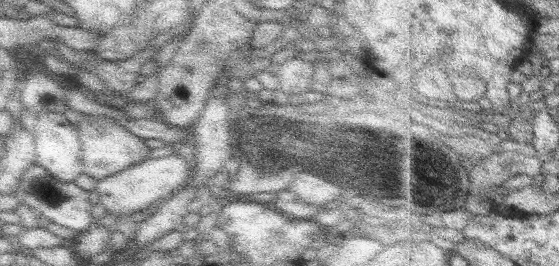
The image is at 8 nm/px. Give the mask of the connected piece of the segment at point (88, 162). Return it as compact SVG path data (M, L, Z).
M114 115L92 116L92 121L78 122L75 126L82 147L83 172L99 181L131 168L134 164L140 164L150 156L151 149L145 140L135 136L117 120L114 120Z

